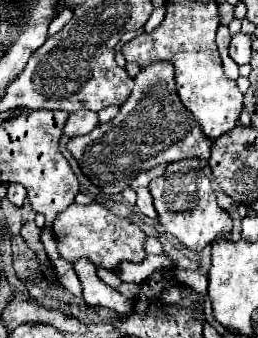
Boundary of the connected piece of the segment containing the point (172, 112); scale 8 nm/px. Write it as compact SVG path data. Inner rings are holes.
M169 62L147 66L137 74L131 96L111 122L99 124L87 136L69 140L67 150L79 162L81 172L103 194L119 194L127 184L131 184L131 178L157 164L179 162L185 158L209 158L211 140L205 138L193 114L189 114L189 110L179 102L173 76L175 72Z

